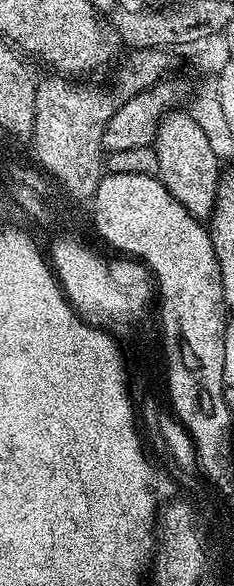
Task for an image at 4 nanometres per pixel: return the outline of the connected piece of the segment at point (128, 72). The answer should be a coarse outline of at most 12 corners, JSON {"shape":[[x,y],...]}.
{"shape":[[168,50],[128,52],[110,91],[69,77],[35,93],[33,155],[73,199],[92,200],[103,129],[162,82]]}

